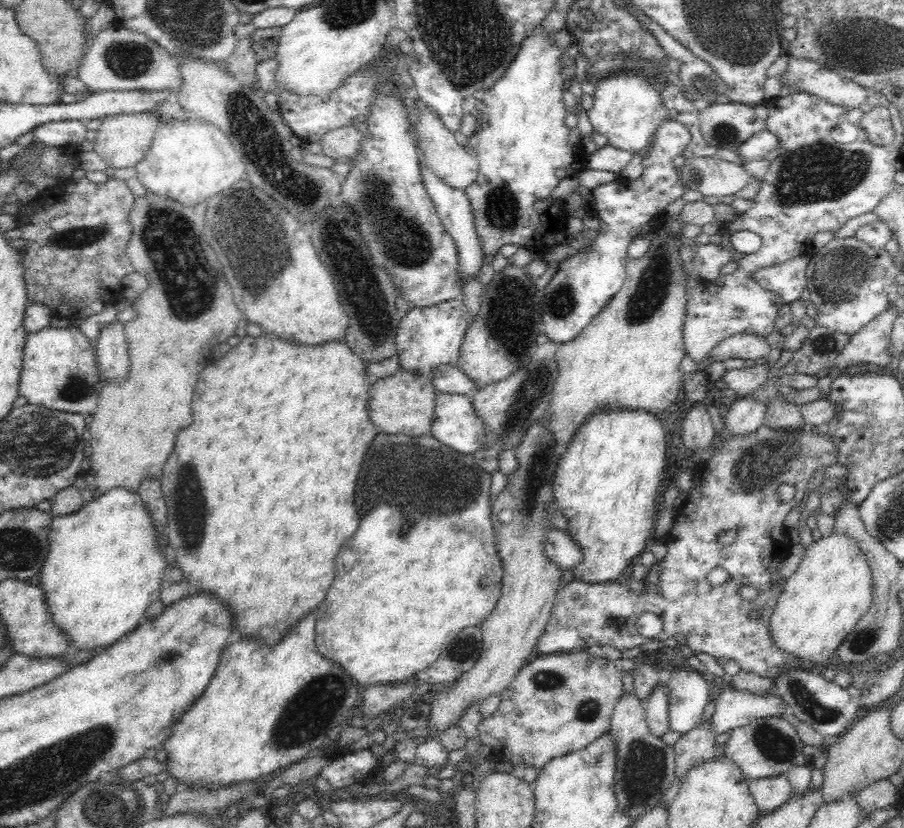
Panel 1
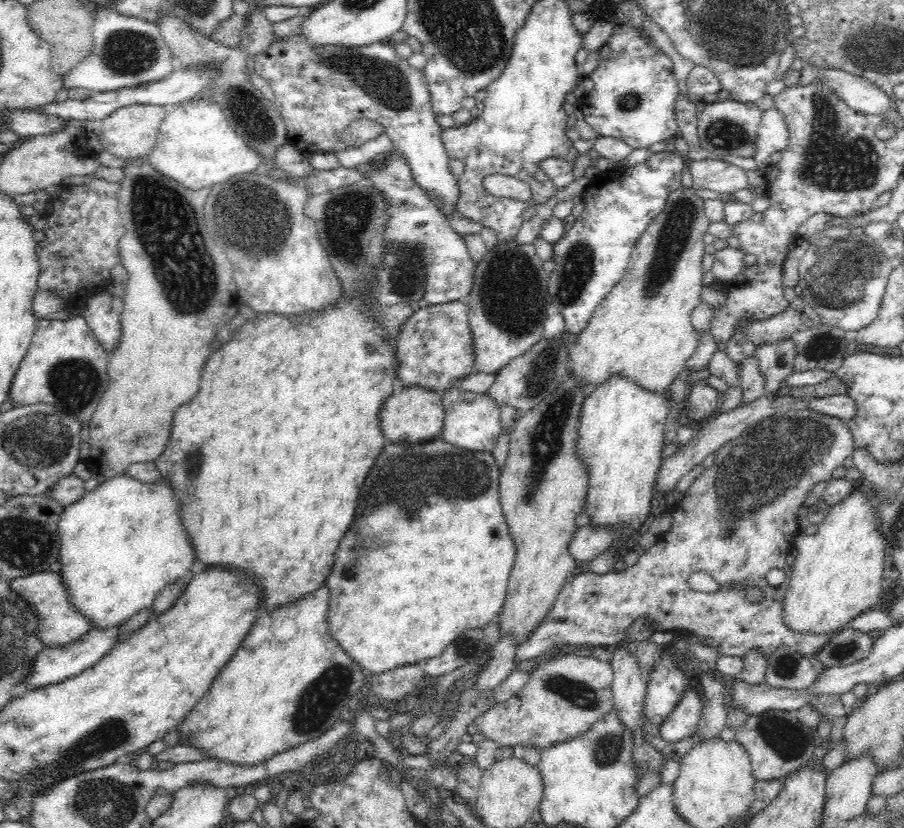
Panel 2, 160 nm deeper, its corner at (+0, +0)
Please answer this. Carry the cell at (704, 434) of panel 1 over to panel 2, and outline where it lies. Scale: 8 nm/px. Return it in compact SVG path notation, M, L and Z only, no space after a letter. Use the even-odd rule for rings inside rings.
M697 382L689 386L685 401L688 422L693 424L694 421L704 420L712 416L723 398L723 393L718 391L712 384Z

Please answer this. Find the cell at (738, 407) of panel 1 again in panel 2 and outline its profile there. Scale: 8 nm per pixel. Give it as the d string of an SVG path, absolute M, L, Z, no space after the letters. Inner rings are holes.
M748 356L744 360L735 362L735 367L738 384L743 393L741 406L760 399L765 394L766 379L760 372L759 360L754 356Z

